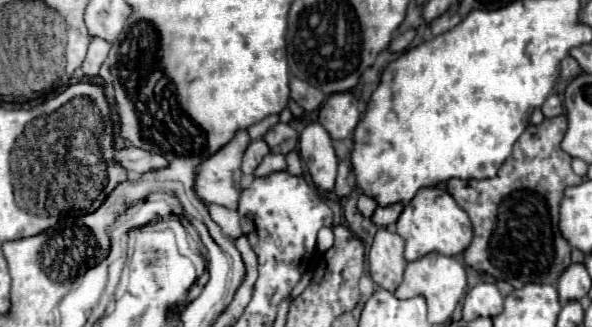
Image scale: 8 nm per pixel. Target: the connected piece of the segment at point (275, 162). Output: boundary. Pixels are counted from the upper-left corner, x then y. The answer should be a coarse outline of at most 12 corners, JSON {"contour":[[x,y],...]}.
{"contour":[[267,155],[257,167],[255,177],[285,171],[283,155]]}

